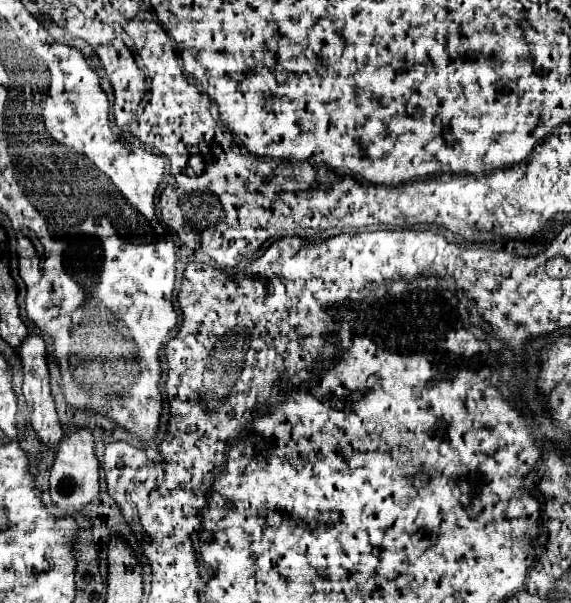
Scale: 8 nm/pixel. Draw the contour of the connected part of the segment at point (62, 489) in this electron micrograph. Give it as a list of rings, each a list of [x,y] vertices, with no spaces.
[[[79,428],[71,434],[65,434],[57,444],[55,462],[51,468],[51,498],[53,502],[69,514],[77,514],[99,496],[99,460],[93,450],[93,436],[87,428]]]

